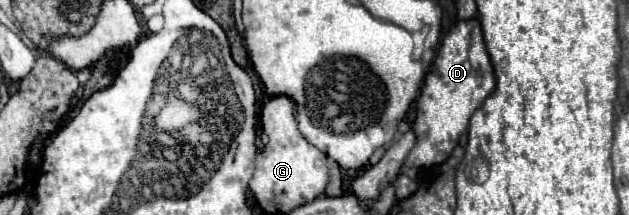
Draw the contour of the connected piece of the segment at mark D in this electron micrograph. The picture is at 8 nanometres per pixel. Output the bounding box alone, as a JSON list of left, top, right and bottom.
[404,18,496,166]

